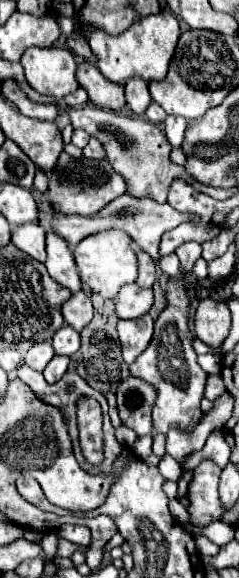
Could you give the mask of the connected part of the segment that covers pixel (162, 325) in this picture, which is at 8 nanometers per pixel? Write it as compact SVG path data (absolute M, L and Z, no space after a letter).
M185 242L175 250L175 254L179 256L181 270L177 276L169 278L167 294L165 294L167 306L161 310L159 318L155 320L155 334L153 334L151 344L135 360L135 364L129 366L133 376L141 376L143 380L151 382L159 390L155 406L153 406L153 426L161 434L167 434L167 430L173 424L185 430L191 430L197 424L197 420L201 420L203 412L199 404L201 404L205 380L207 380L207 374L197 364L197 354L193 350L193 334L187 324L187 316L191 308L189 290L197 286L197 278L193 276L191 268L201 258L201 246L197 242Z

